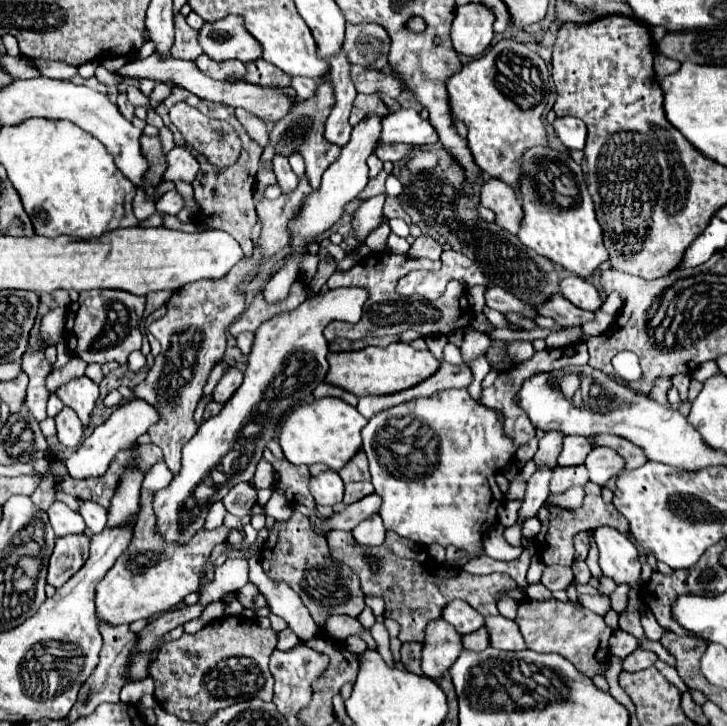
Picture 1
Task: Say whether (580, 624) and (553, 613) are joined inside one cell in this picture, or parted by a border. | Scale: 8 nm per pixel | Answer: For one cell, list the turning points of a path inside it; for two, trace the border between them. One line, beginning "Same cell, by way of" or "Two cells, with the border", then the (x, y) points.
Same cell, by way of (564, 623)

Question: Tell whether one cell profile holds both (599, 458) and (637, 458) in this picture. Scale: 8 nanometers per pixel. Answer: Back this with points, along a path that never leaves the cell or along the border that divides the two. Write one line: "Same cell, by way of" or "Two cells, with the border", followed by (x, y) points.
Two cells, with the border (594, 447), (610, 448), (611, 450), (617, 452), (619, 456), (622, 456), (625, 459), (625, 469)

